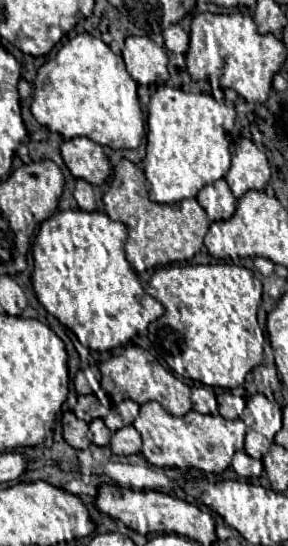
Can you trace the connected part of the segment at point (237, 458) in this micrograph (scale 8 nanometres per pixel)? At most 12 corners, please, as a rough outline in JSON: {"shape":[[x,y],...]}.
{"shape":[[235,453],[232,467],[240,477],[260,477],[261,460]]}

